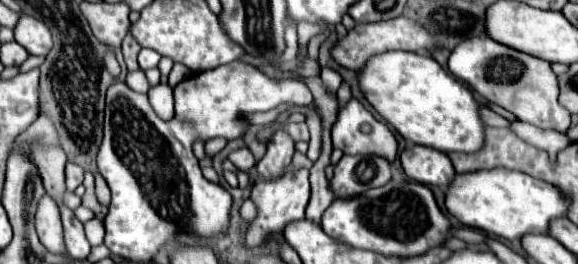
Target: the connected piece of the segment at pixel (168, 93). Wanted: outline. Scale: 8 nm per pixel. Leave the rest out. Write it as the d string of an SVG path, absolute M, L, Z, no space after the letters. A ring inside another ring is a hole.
M158 84L148 90L148 100L154 112L162 120L172 120L174 118L174 100L172 100L172 88L168 84Z

